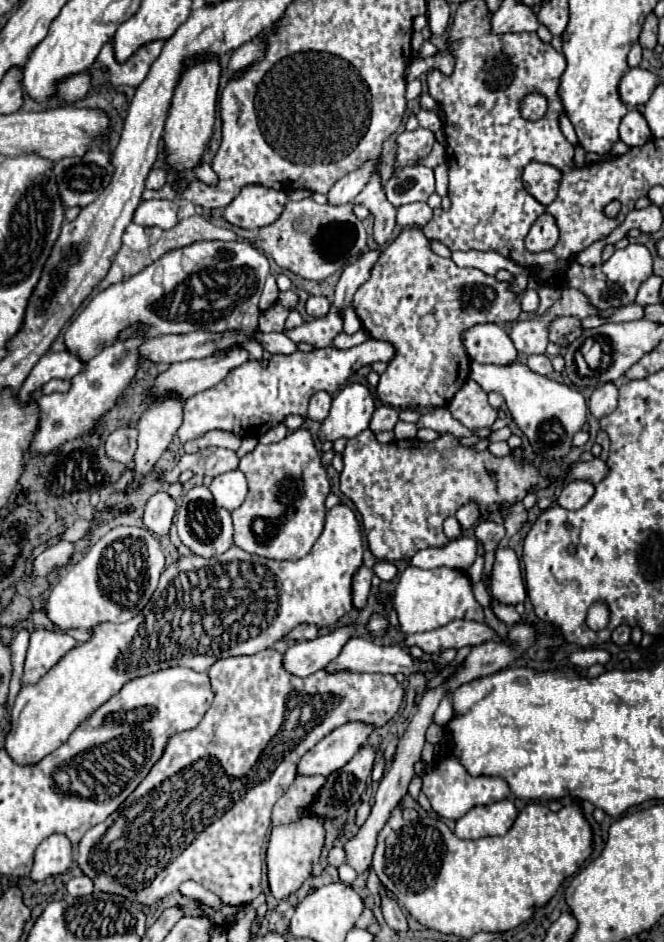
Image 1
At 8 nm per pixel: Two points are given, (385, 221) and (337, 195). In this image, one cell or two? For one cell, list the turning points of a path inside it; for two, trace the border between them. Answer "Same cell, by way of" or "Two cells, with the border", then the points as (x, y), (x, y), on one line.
Two cells, with the border (355, 203), (357, 194), (361, 192), (362, 187), (365, 187), (366, 183), (369, 183), (370, 175), (375, 173)

